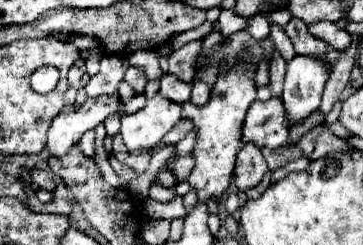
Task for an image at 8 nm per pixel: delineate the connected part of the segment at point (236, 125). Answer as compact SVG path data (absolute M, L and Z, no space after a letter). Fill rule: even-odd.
M222 62L218 66L218 76L216 76L208 102L204 106L184 102L182 106L182 116L192 118L194 130L196 130L196 146L192 150L196 164L192 168L188 182L192 184L192 188L196 188L198 200L202 202L210 198L220 200L222 192L230 184L230 176L232 176L234 162L236 162L236 152L242 148L240 130L246 118L246 110L256 100L256 80L254 78L256 74L244 74L240 66Z

